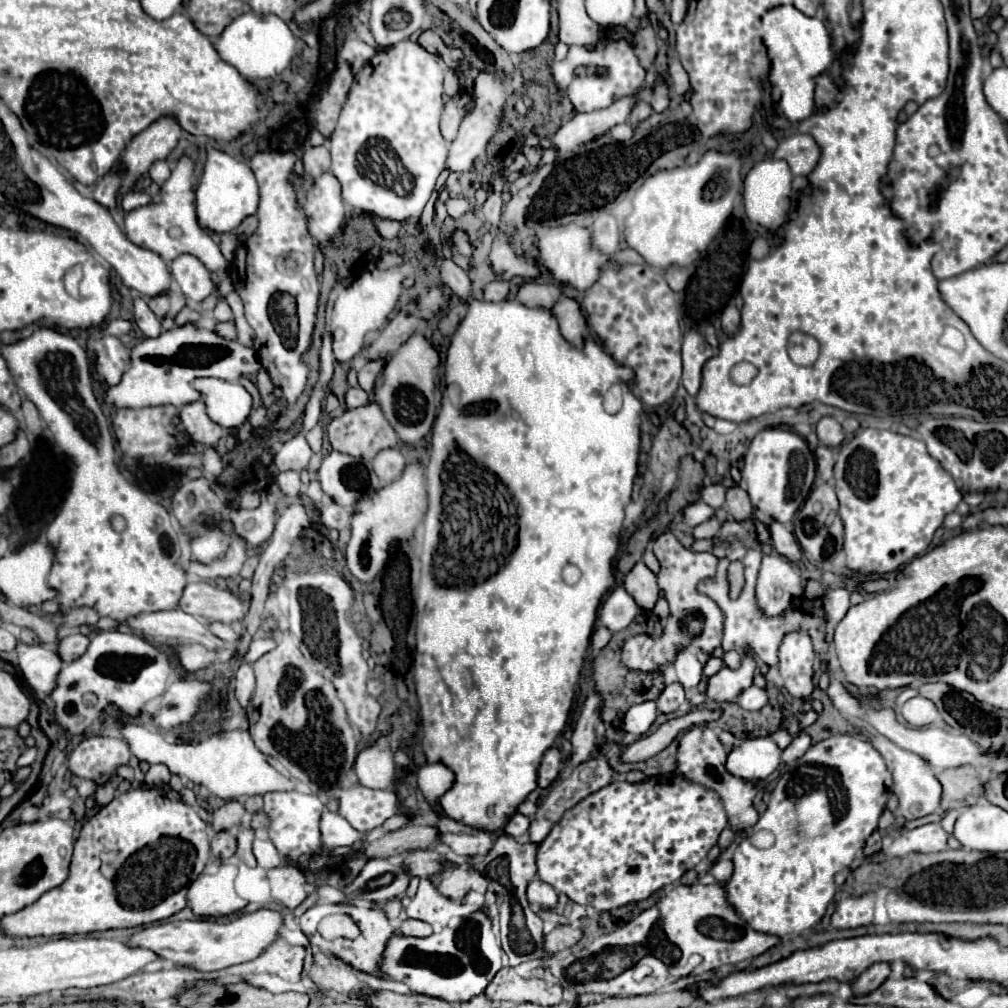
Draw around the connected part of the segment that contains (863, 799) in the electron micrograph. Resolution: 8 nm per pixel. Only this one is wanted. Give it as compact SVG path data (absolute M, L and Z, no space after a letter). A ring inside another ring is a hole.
M837 734L817 742L803 754L803 758L787 764L777 778L767 810L759 816L751 830L771 830L775 844L767 850L755 848L749 838L741 840L733 852L733 876L723 884L729 906L743 918L753 930L773 936L799 936L811 930L827 912L829 902L835 896L835 874L841 868L849 868L857 850L865 846L865 840L877 830L877 822L891 796L893 778L879 752L857 736Z

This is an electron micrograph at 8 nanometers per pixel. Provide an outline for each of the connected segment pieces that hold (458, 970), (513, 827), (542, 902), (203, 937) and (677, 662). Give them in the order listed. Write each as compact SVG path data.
M479 910L479 912L473 912L471 918L465 920L457 930L443 928L439 934L431 934L427 938L409 938L403 934L395 934L395 938L391 938L391 942L387 944L387 950L383 952L383 972L391 980L405 982L413 994L443 998L453 1006L459 1006L485 992L485 988L491 984L495 974L503 968L501 958L503 958L503 952L497 936L491 930L491 918L483 910Z
M515 812L515 814L507 820L503 832L519 840L519 838L523 838L523 834L527 834L527 826L529 826L529 818L523 816L523 814L519 814L519 812Z
M533 878L527 886L527 898L529 902L537 902L541 908L553 908L557 904L557 894L553 886L547 882L541 882L539 878Z
M255 910L243 914L235 920L215 920L215 918L201 918L201 920L181 920L181 922L161 922L147 926L135 932L129 940L131 946L143 946L155 950L159 958L173 960L179 966L191 966L195 970L223 970L233 964L243 964L261 956L277 938L283 926L283 916L277 910Z
M685 646L675 652L675 658L665 671L665 686L673 682L681 682L683 688L689 692L699 686L703 680L703 664L701 658L705 658L705 652L695 646Z

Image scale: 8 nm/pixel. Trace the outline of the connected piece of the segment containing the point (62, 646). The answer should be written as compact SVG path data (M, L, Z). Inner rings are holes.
M73 634L67 638L59 640L59 656L63 658L63 662L73 662L77 658L81 658L87 652L89 646L89 636L87 634Z

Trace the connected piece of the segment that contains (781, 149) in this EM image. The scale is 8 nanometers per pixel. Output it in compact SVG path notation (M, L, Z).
M793 132L787 138L779 140L773 156L783 158L795 176L807 176L819 160L819 146L811 134Z

